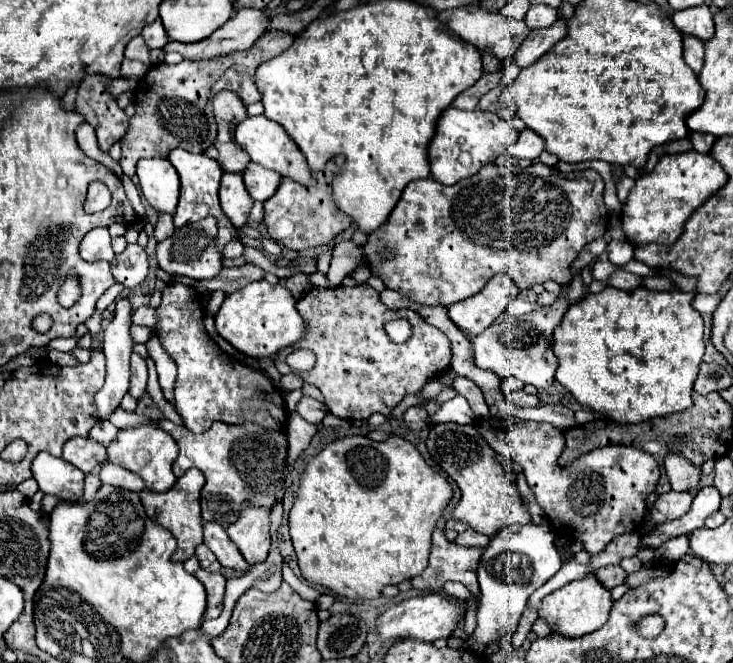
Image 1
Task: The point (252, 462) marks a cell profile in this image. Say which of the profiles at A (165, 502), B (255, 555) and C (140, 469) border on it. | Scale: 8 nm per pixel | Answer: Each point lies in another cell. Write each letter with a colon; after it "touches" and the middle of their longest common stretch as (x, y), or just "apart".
A: touches (201, 487)
B: touches (250, 503)
C: touches (175, 442)

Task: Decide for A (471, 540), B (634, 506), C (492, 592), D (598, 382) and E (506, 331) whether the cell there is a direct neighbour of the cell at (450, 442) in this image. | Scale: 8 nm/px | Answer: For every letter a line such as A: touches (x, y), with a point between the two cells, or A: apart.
A: touches (479, 532)
B: touches (483, 438)
C: touches (509, 525)
D: apart
E: apart

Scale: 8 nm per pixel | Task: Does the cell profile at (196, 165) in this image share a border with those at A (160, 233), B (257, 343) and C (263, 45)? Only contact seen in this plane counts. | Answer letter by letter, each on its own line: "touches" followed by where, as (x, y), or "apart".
A: touches (173, 221)
B: apart
C: touches (185, 150)

